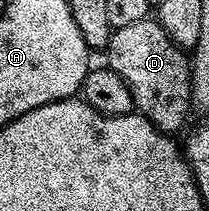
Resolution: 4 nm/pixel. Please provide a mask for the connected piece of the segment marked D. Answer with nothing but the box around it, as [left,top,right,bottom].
[106,17,192,136]

